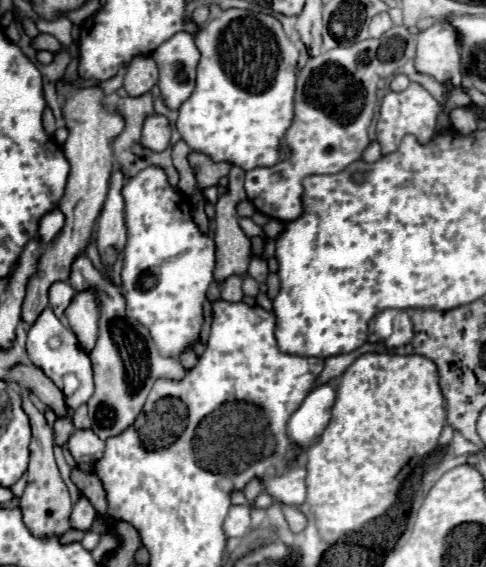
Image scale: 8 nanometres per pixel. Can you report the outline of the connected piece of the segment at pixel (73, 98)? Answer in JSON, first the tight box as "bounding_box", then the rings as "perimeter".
{"bounding_box":[22,82,124,324],"perimeter":[[[60,82],[60,94],[66,96],[64,104],[64,118],[66,118],[66,128],[70,132],[68,140],[64,142],[64,154],[68,156],[70,162],[70,176],[66,184],[66,192],[60,202],[60,210],[66,214],[66,224],[64,228],[56,234],[52,242],[44,246],[44,252],[40,256],[40,268],[36,276],[28,282],[26,288],[26,298],[22,304],[22,320],[28,324],[34,324],[40,312],[48,306],[48,290],[54,282],[68,280],[70,278],[70,268],[72,262],[84,254],[88,244],[92,242],[96,218],[104,206],[106,194],[108,194],[108,184],[110,184],[110,174],[112,174],[112,140],[122,132],[124,120],[120,118],[118,112],[108,112],[102,106],[104,94],[100,88],[74,88],[66,82]]]}

